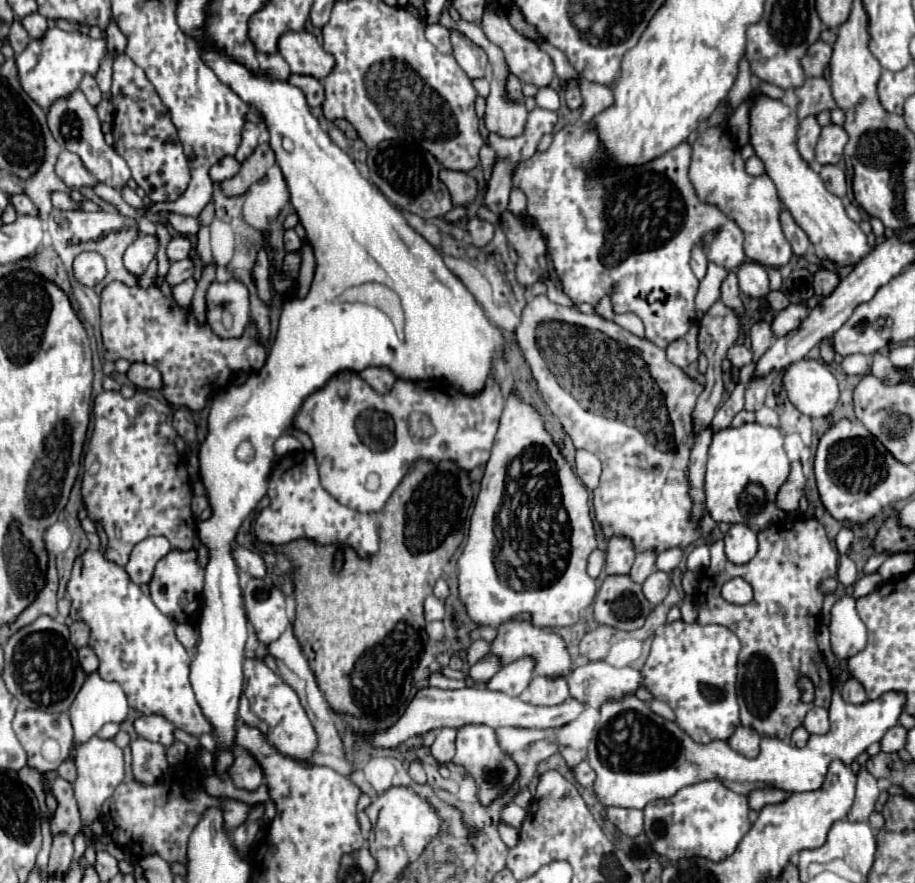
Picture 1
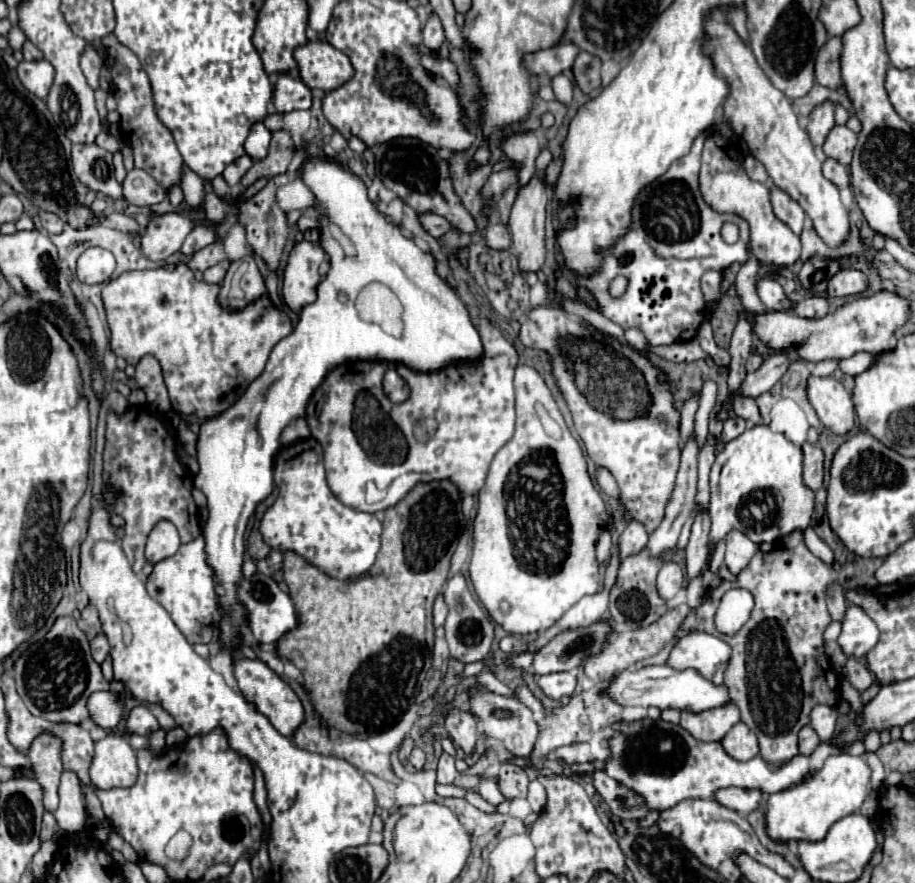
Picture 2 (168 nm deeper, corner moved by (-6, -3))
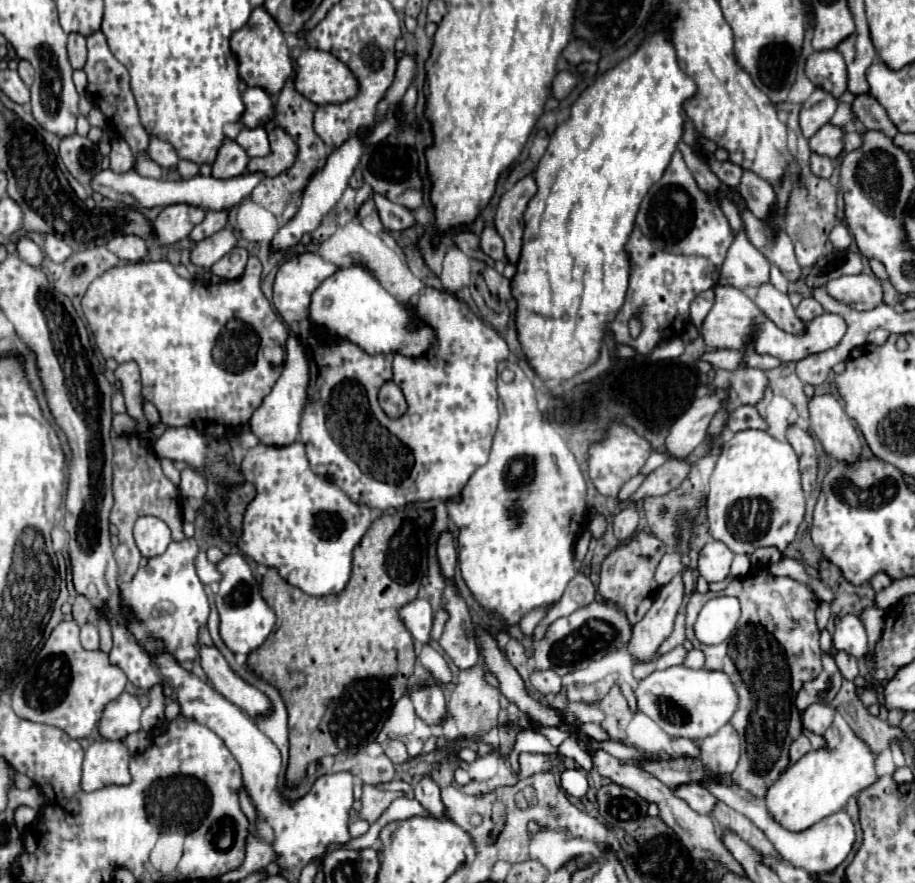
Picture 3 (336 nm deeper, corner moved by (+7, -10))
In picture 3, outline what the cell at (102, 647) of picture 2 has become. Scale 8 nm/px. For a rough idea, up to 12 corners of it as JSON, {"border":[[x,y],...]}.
{"border":[[94,621],[80,627],[84,649],[98,649],[100,635]]}

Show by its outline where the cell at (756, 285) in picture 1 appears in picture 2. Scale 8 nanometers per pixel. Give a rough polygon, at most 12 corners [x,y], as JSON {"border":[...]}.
{"border":[[757,278],[757,294],[767,310],[789,310],[779,280]]}

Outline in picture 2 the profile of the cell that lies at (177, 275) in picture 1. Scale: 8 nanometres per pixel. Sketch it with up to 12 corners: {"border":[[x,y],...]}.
{"border":[[209,244],[195,252],[187,266],[205,272],[225,260],[221,244]]}

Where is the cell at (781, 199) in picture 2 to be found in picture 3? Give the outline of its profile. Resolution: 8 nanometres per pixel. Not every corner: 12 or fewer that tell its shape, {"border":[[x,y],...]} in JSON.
{"border":[[744,169],[738,191],[758,219],[768,219],[776,193],[766,179]]}

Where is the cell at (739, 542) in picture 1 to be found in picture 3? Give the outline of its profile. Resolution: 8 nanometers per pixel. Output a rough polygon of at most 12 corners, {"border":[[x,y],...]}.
{"border":[[710,541],[698,555],[698,573],[722,581],[730,573],[734,553]]}

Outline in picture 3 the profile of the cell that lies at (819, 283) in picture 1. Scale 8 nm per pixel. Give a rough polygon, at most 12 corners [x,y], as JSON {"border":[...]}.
{"border":[[870,275],[828,281],[828,295],[858,311],[882,303]]}

